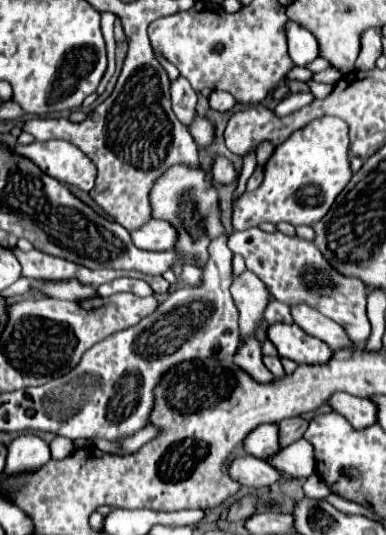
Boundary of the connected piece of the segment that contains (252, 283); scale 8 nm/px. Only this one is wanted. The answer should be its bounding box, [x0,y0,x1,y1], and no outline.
[231,270,269,338]

